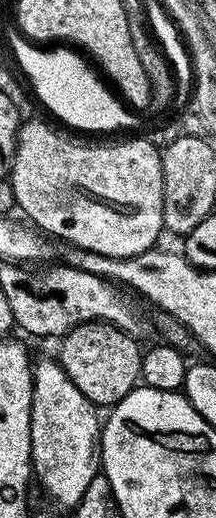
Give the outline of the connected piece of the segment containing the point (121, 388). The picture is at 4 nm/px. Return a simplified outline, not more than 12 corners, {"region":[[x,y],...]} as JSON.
{"region":[[79,323],[57,361],[96,408],[140,382],[143,351],[111,323]]}

